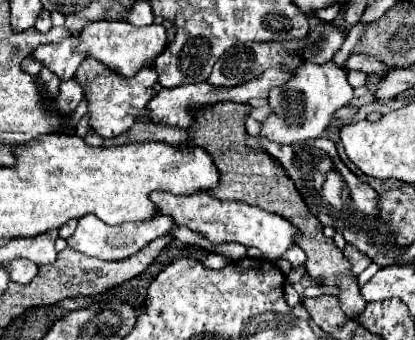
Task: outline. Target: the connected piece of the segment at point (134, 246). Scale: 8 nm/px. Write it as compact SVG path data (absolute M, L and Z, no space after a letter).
M84 215L78 221L74 235L68 237L66 241L72 249L76 249L88 257L96 257L102 261L116 261L116 259L128 259L130 255L136 255L140 249L144 249L154 239L168 235L174 227L176 227L176 223L172 223L172 219L166 215L156 215L156 217L146 219L146 221L130 221L130 223L114 225L114 227L104 225L100 219L96 219L96 215Z

